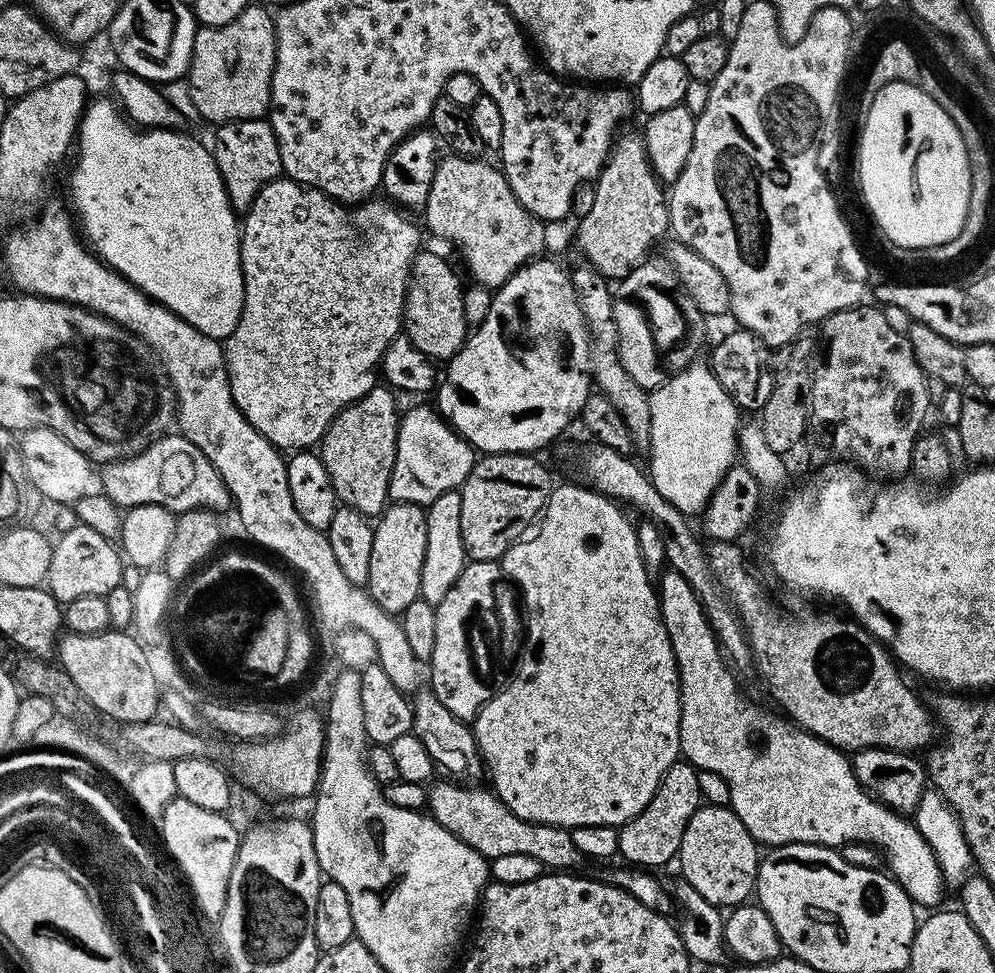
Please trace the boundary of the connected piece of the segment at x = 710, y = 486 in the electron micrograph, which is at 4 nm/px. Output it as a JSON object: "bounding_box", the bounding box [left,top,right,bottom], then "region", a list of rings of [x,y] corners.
{"bounding_box":[648,362,742,514],"region":[[[694,362],[685,372],[672,376],[648,397],[652,442],[651,481],[666,502],[685,514],[702,513],[708,500],[723,481],[724,475],[737,463],[737,433],[742,425],[742,412],[733,402],[732,395],[726,391],[716,372],[707,363],[700,363]]]}

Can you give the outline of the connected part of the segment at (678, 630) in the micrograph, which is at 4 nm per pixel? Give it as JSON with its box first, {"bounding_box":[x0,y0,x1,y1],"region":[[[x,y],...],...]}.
{"bounding_box":[658,571,946,910],"region":[[[665,571],[658,583],[658,599],[660,617],[672,640],[676,668],[680,671],[680,751],[683,759],[700,772],[713,772],[724,779],[726,786],[730,786],[730,807],[742,818],[742,826],[750,830],[757,845],[825,844],[827,848],[839,849],[846,844],[867,844],[880,853],[892,879],[903,886],[913,905],[928,908],[924,910],[935,909],[944,896],[946,881],[915,823],[864,791],[858,778],[854,778],[851,759],[839,748],[797,728],[775,711],[767,712],[751,704],[744,697],[743,690],[736,685],[735,674],[724,665],[722,645],[708,625],[699,599],[682,574]]]}

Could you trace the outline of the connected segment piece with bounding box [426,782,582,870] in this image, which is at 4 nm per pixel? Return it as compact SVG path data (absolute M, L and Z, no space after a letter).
M464 782L448 783L452 784L433 783L427 789L427 811L432 819L466 842L466 846L470 846L479 856L491 861L502 858L502 854L530 854L530 858L538 858L538 862L542 862L548 870L579 869L576 867L582 862L582 855L572 841L569 829L518 818L502 803L495 791L487 787L467 788L460 784Z

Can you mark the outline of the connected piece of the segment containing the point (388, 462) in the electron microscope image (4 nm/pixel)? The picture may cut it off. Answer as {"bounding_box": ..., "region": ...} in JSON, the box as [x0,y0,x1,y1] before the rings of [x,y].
{"bounding_box":[318,386,401,518],"region":[[[388,386],[371,388],[361,400],[356,400],[332,419],[318,445],[318,455],[330,474],[336,499],[345,508],[353,508],[367,518],[379,517],[388,507],[388,487],[394,470],[396,443],[401,409],[396,409],[393,389]]]}

